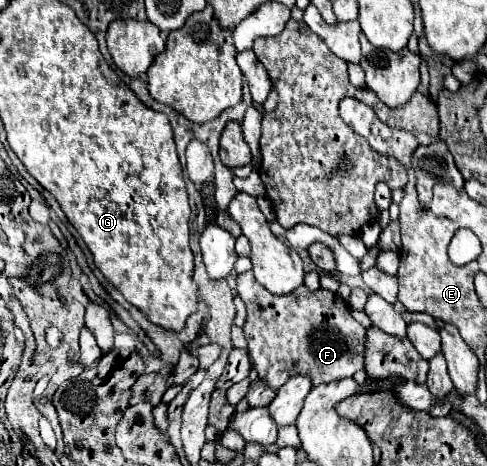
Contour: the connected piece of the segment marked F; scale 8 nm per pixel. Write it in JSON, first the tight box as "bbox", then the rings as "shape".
{"bbox":[237,270,367,390],"shape":[[[251,270],[237,276],[237,292],[247,306],[243,332],[249,342],[253,368],[273,390],[279,390],[279,386],[297,374],[309,376],[313,386],[319,386],[351,378],[357,370],[363,370],[367,330],[353,320],[347,302],[339,294],[323,288],[311,292],[307,286],[299,286],[291,294],[275,296],[255,280]]]}

